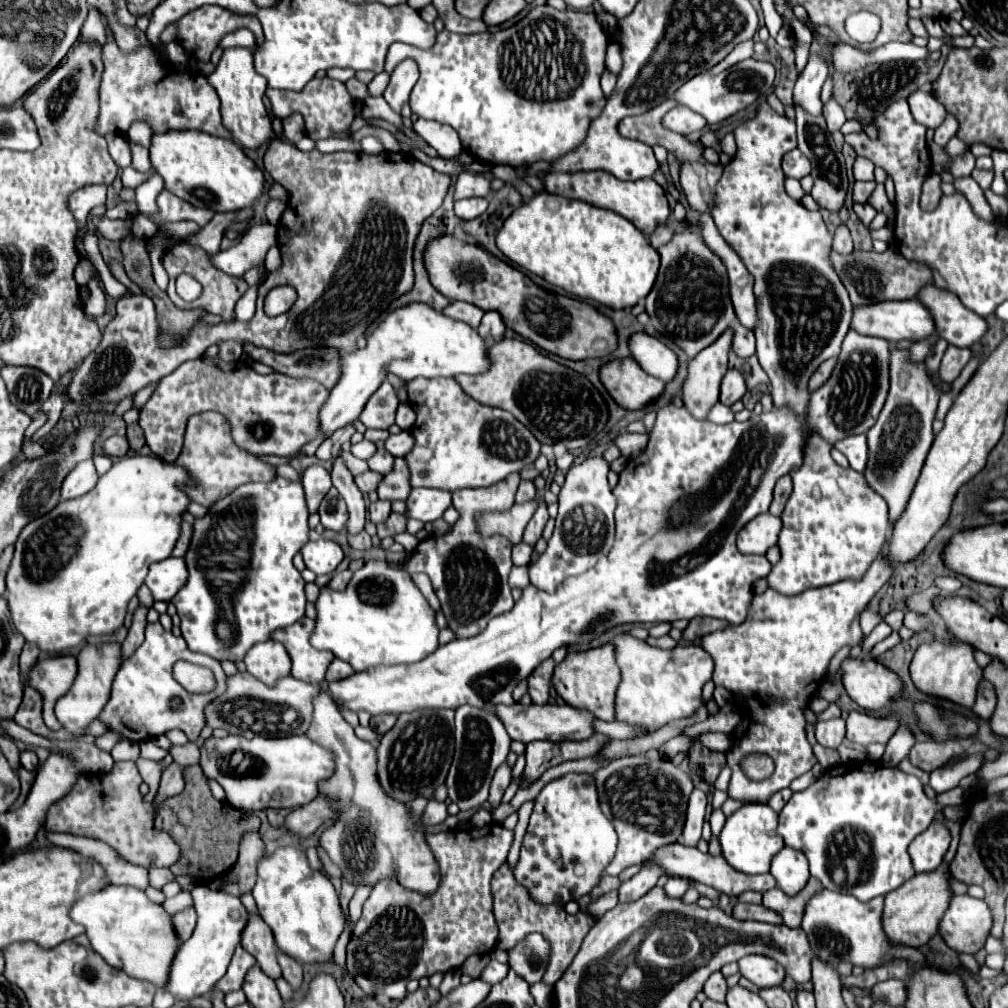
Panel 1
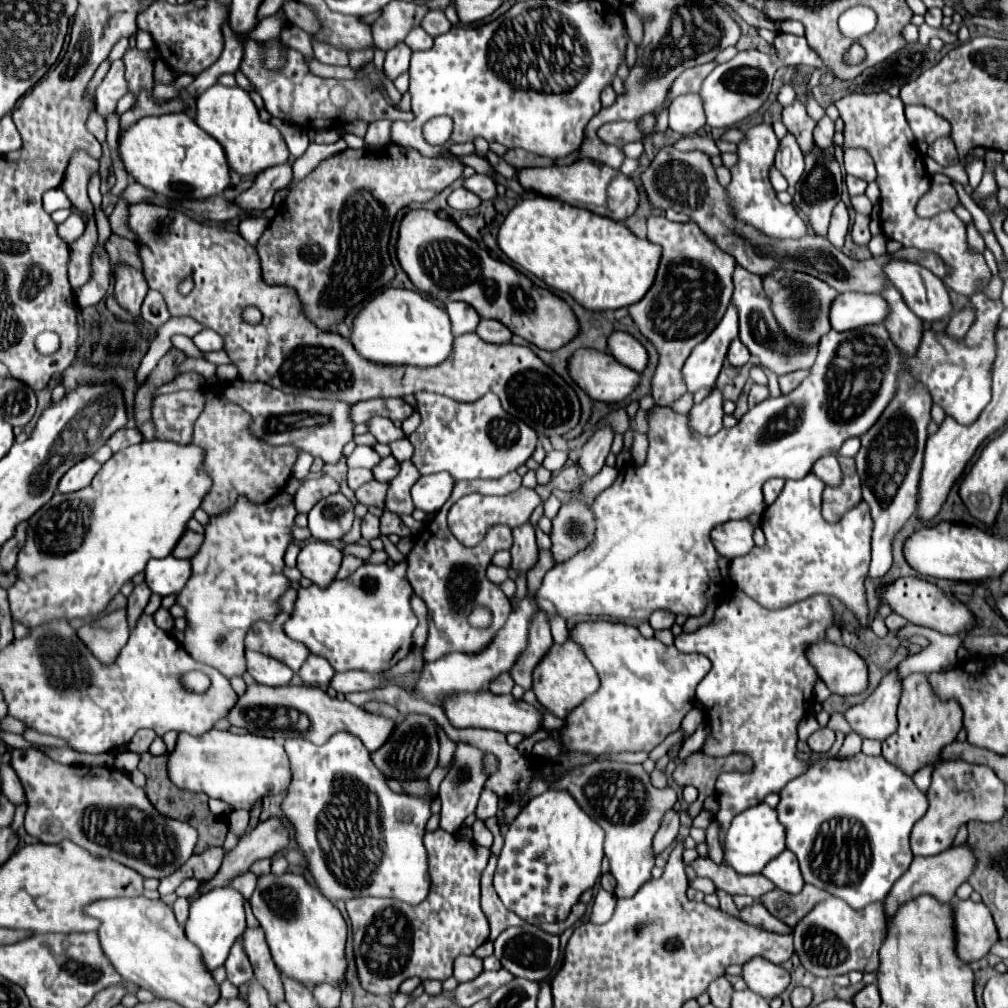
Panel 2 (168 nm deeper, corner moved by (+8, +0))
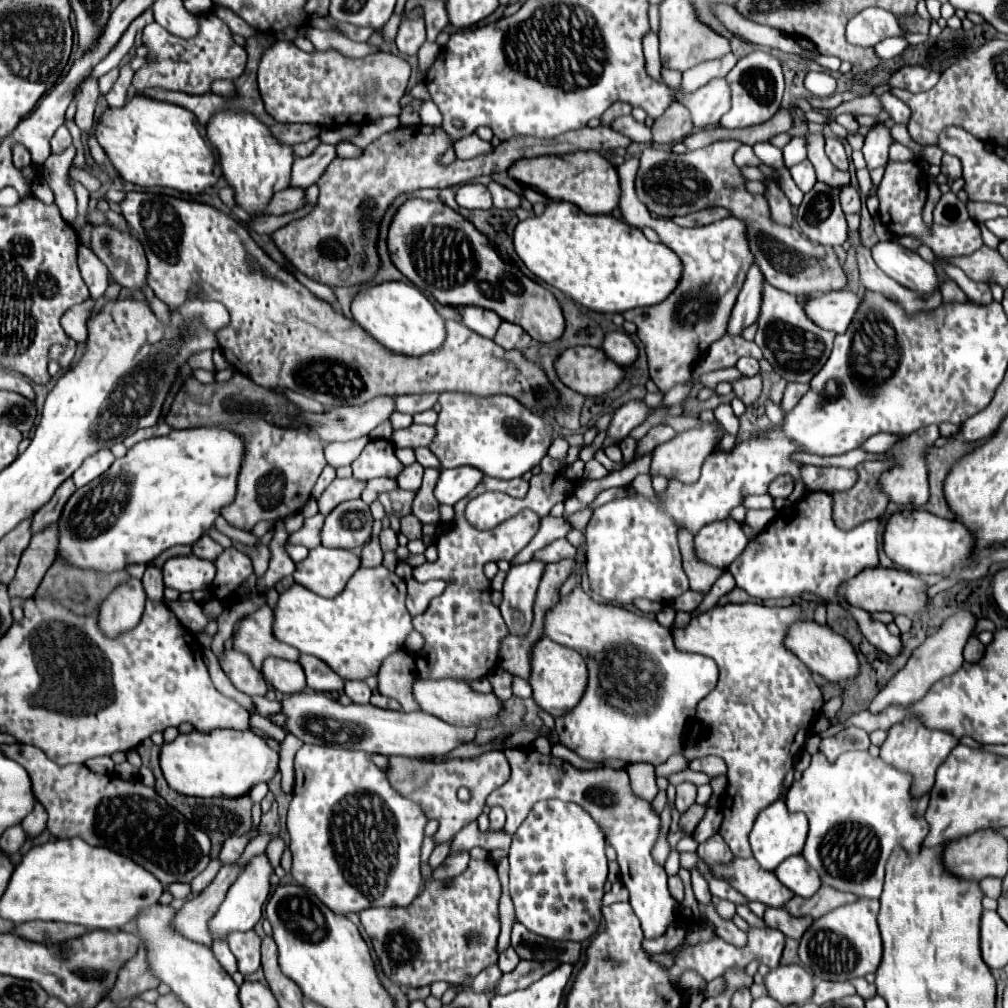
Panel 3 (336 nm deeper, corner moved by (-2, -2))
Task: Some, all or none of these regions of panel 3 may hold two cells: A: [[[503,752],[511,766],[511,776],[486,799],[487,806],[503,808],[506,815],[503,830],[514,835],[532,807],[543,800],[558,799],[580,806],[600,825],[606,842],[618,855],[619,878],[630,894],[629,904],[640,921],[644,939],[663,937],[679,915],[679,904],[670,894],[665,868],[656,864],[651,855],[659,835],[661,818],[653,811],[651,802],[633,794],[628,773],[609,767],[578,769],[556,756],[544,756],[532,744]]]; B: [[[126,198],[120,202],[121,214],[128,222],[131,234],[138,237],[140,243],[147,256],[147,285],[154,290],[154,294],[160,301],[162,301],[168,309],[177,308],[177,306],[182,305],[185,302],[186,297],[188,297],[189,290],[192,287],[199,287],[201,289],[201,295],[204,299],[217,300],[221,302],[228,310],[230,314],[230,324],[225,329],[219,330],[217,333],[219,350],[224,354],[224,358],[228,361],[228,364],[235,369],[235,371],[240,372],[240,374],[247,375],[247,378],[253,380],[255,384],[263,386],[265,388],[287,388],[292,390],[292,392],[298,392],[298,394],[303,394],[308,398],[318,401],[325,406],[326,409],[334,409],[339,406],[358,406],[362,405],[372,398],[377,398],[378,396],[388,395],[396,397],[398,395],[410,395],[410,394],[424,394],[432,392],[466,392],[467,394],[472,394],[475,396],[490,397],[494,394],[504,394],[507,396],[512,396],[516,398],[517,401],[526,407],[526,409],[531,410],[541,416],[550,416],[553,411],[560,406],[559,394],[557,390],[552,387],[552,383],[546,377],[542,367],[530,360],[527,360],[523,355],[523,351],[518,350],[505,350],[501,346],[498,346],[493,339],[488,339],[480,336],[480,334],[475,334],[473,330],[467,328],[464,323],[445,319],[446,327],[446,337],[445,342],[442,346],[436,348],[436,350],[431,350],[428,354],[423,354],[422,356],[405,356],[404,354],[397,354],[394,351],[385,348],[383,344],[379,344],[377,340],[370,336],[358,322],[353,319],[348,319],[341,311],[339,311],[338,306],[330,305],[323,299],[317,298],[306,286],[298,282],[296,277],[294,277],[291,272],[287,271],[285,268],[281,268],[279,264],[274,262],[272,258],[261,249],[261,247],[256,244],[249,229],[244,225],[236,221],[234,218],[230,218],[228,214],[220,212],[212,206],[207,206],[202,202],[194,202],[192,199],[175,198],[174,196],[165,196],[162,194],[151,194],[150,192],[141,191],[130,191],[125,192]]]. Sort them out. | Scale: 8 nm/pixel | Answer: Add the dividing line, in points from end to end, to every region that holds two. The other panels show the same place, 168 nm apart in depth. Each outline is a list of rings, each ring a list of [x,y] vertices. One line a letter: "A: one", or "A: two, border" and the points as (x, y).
A: one
B: one

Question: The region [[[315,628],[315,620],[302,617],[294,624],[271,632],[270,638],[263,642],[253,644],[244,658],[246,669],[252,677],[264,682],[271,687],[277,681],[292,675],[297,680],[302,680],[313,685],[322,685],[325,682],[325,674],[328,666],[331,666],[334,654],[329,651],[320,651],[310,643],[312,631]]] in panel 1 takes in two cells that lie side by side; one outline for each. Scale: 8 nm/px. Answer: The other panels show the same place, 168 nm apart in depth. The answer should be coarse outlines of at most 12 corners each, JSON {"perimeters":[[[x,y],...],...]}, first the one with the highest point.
{"perimeters":[[[315,620],[271,632],[284,645],[291,675],[322,685],[334,654],[310,643]],[[253,644],[243,662],[268,687],[291,675],[284,645]]]}

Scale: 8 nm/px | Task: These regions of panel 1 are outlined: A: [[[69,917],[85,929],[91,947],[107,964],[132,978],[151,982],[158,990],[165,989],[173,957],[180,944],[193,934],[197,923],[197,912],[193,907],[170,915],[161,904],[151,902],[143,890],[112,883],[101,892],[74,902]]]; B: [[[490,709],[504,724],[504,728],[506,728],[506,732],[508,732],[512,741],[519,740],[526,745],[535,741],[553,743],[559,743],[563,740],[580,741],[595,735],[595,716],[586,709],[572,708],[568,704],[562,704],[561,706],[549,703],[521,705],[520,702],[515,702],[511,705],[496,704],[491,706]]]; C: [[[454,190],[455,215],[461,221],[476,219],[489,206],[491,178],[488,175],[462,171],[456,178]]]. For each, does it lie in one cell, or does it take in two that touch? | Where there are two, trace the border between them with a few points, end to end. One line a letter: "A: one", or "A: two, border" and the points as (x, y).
A: two, border (172, 915), (172, 926), (181, 942)
B: one
C: two, border (487, 198), (485, 196), (473, 196), (460, 198), (455, 201)

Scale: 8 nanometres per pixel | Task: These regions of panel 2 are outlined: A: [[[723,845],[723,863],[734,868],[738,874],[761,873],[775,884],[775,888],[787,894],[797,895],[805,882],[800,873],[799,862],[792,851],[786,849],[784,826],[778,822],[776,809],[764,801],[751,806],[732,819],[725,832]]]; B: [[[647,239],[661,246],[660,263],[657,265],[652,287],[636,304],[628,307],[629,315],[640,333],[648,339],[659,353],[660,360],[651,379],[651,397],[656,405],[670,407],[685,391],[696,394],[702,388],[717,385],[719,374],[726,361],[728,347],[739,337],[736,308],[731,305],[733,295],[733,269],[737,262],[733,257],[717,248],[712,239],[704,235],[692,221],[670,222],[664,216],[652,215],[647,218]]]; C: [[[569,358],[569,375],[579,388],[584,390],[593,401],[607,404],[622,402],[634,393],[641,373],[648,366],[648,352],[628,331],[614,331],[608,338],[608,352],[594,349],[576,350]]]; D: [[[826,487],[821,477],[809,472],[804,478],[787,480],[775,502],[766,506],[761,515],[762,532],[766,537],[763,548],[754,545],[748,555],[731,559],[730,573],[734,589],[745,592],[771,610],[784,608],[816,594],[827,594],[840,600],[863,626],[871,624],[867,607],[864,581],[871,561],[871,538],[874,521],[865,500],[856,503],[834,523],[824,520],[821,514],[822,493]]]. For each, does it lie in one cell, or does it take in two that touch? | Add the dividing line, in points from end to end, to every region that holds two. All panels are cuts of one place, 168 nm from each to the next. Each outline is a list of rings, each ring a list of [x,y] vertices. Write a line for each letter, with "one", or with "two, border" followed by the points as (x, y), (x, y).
A: two, border (785, 849), (778, 853), (761, 870), (761, 873)
B: two, border (730, 305), (722, 318), (691, 350), (684, 361), (681, 375), (686, 390)
C: two, border (607, 352), (621, 363), (640, 373)
D: one

